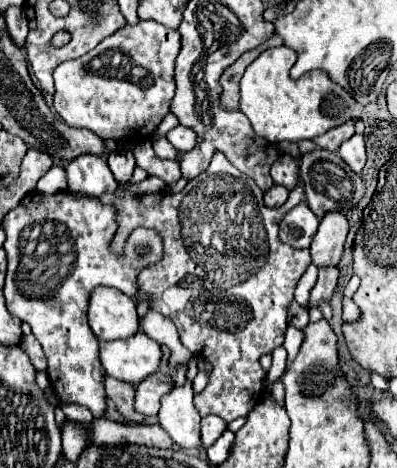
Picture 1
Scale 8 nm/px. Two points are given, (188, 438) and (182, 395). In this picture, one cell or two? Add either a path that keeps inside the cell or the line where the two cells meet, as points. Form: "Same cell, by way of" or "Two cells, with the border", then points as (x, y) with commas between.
Same cell, by way of (187, 417)

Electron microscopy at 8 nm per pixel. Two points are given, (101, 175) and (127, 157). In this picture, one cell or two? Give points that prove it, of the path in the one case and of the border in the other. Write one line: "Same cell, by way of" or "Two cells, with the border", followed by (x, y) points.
Two cells, with the border (105, 156), (106, 163), (108, 163), (109, 168), (113, 173), (113, 176), (117, 179), (117, 182), (119, 184)

